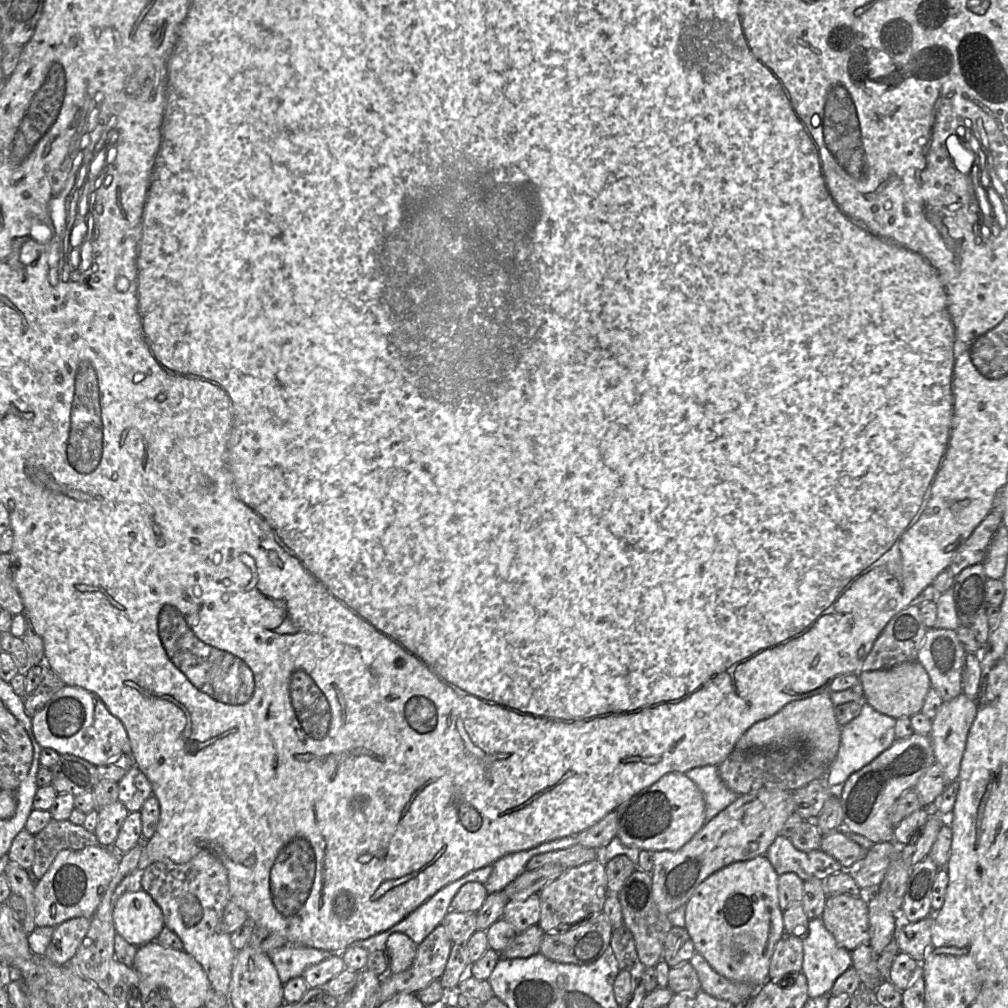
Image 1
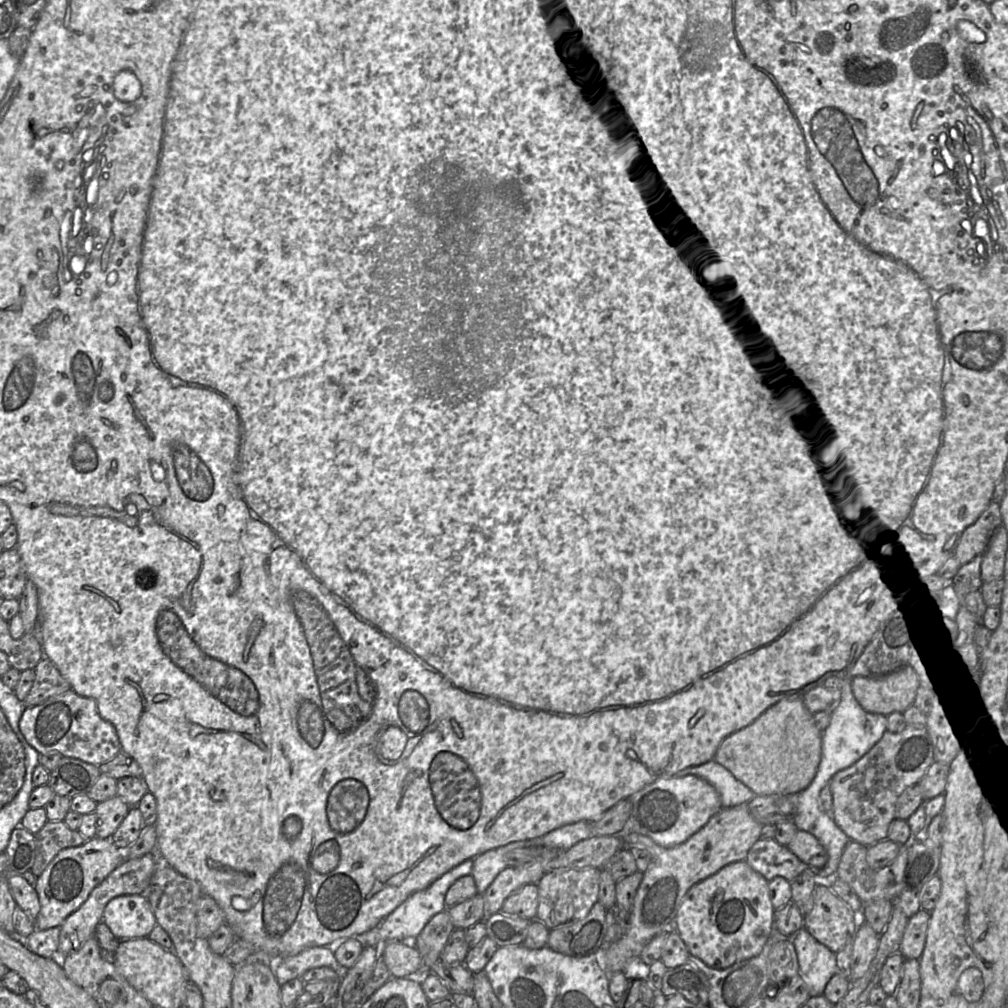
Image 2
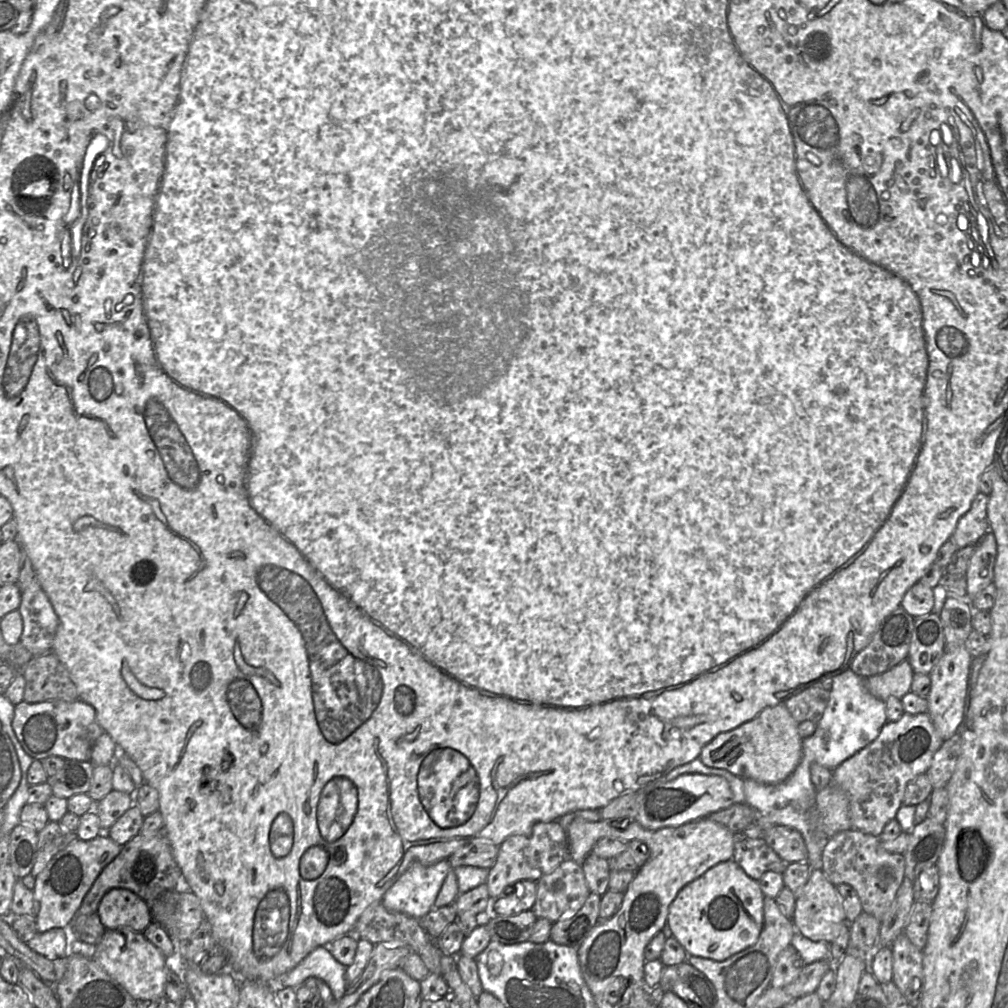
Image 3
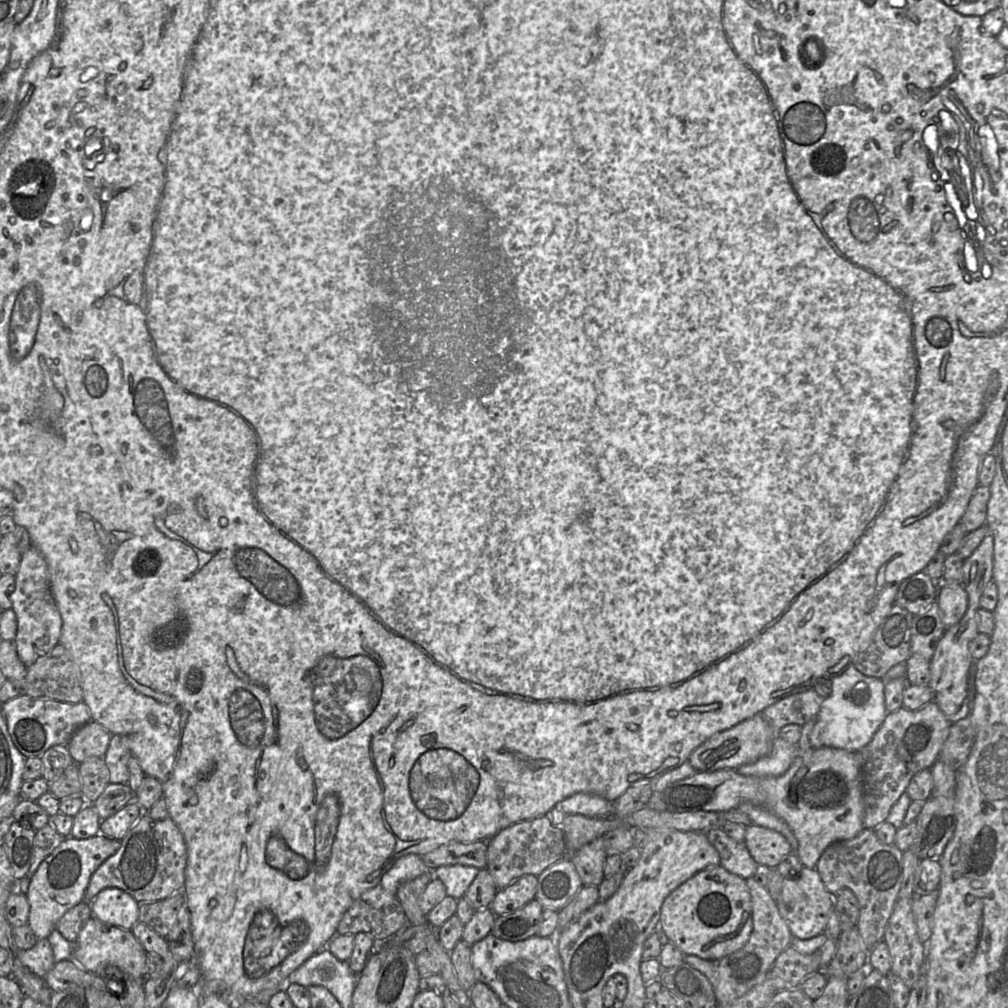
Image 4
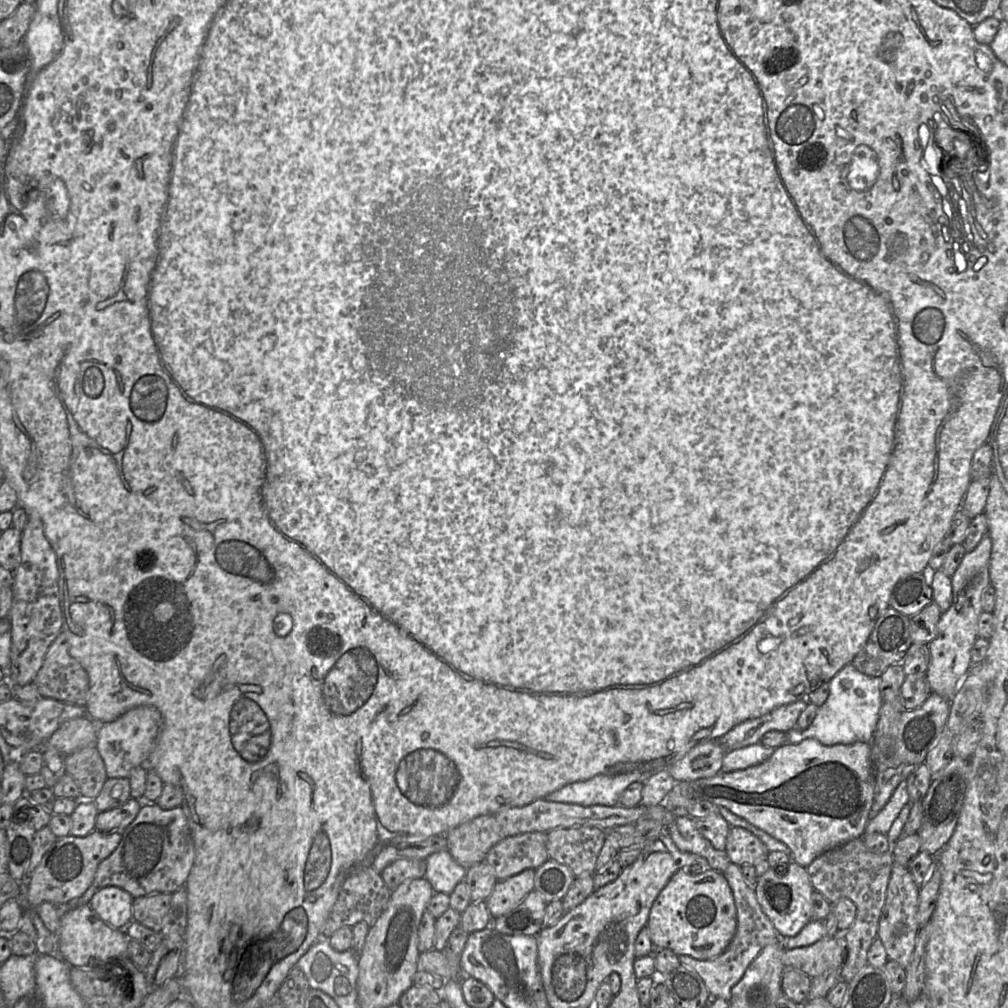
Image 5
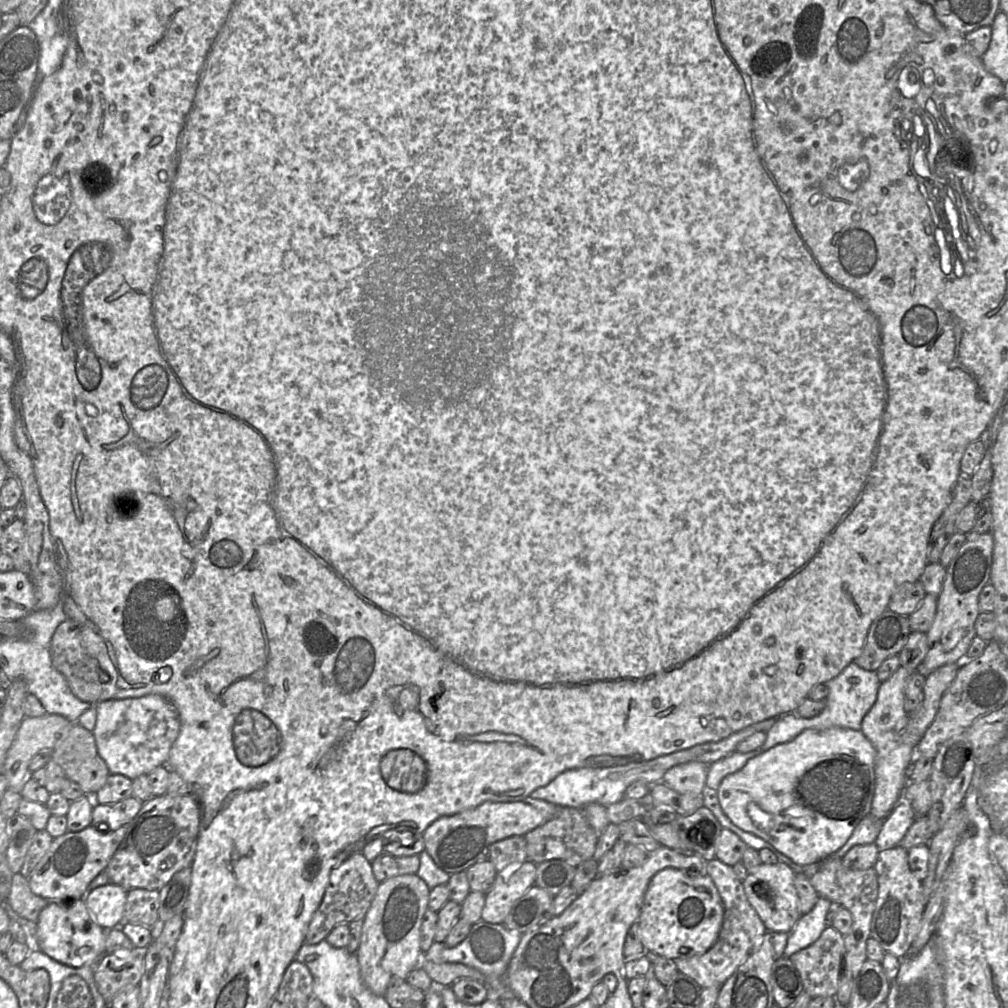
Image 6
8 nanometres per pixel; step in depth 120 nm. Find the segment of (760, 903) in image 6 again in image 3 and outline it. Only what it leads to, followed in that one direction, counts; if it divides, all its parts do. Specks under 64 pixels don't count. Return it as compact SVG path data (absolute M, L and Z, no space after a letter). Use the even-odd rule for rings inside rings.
M812 869L807 883L795 897L792 923L796 931L812 941L831 943L838 936L840 927L845 922L845 912L837 889L821 870Z

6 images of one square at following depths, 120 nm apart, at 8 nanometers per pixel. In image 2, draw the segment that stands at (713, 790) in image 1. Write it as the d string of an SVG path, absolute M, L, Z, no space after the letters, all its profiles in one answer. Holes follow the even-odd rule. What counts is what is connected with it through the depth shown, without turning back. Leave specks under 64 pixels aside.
M715 760L687 767L674 776L686 775L698 776L713 785L719 793L722 808L746 804L755 796L748 786Z

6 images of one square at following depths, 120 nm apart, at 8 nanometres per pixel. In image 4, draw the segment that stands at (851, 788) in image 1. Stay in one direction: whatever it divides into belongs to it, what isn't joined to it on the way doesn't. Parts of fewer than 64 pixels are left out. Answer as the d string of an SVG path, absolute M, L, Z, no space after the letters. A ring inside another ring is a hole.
M934 700L919 710L902 706L887 713L871 741L860 751L865 829L875 829L886 822L892 806L906 792L912 777L932 767L950 733L951 722Z

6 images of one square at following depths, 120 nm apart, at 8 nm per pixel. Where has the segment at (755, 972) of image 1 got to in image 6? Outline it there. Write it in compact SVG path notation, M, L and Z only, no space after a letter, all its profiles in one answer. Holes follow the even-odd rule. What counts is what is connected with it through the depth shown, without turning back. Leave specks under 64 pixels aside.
M665 868L651 879L644 895L638 922L638 937L645 950L672 960L705 953L716 942L724 908L709 875L690 878L681 870Z

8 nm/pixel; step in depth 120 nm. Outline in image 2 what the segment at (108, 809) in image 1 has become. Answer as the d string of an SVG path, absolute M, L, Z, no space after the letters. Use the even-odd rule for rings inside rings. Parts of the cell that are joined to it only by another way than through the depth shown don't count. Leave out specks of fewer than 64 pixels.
M118 795L97 802L95 809L96 836L99 838L111 838L127 816L129 809L130 806Z

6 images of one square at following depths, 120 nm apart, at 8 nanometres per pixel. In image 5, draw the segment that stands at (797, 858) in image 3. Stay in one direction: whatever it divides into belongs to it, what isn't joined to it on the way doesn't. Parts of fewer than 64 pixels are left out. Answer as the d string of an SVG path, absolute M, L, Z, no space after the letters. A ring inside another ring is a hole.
M731 826L725 852L730 861L738 866L753 865L766 859L770 852L767 846L754 834L742 827Z

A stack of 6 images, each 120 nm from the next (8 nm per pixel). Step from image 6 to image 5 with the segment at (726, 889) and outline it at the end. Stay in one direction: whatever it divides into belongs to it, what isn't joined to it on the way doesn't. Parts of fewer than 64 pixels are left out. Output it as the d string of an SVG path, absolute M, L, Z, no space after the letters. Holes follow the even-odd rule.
M730 863L722 874L732 890L737 911L737 928L733 939L724 952L709 960L699 960L687 955L679 955L678 957L681 965L694 970L703 979L712 998L728 999L731 996L733 986L741 980L748 966L763 948L779 941L783 941L784 946L784 937L780 936L770 919L762 911L754 889L743 877L741 866Z

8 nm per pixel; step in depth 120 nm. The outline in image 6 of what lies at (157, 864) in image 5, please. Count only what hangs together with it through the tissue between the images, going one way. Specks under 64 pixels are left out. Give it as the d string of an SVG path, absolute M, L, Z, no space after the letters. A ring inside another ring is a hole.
M191 794L152 796L142 807L104 869L111 883L129 891L135 888L159 890L172 876L191 867L200 831L200 807Z

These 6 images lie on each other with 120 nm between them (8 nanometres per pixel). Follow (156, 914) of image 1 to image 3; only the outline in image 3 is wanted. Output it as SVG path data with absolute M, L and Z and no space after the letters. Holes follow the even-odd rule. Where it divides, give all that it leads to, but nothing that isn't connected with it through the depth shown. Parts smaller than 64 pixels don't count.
M124 888L109 890L96 913L106 930L127 927L142 933L152 923L149 903Z

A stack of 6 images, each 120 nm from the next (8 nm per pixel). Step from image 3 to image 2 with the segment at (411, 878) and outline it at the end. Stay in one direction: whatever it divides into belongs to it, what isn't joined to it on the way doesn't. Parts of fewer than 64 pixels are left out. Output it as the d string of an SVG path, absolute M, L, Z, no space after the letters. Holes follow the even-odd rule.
M466 860L443 874L426 889L411 894L402 904L391 912L377 927L355 936L364 947L382 946L391 940L399 940L406 945L415 946L415 940L422 932L425 925L437 913L446 909L445 895L450 886L460 877L471 875L473 861Z

